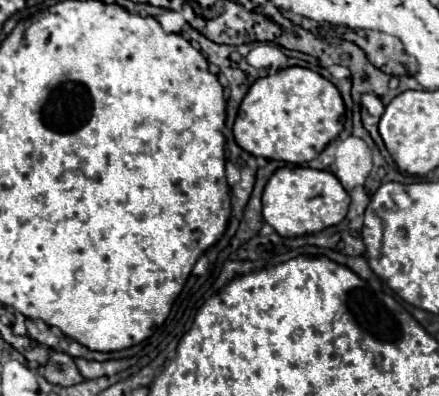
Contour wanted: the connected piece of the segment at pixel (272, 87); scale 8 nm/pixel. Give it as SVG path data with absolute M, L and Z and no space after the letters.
M286 67L258 79L240 103L232 133L236 143L254 157L286 163L308 163L338 137L344 127L340 91L320 73L304 67Z

